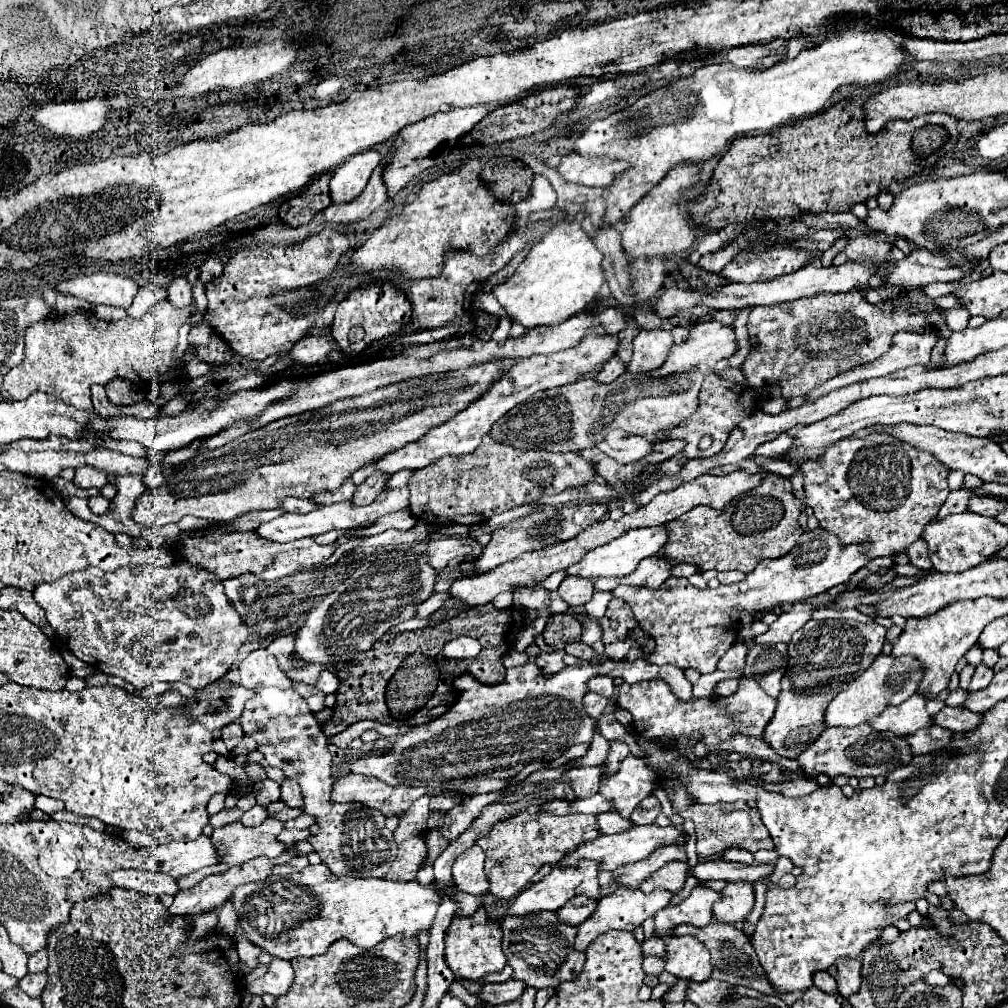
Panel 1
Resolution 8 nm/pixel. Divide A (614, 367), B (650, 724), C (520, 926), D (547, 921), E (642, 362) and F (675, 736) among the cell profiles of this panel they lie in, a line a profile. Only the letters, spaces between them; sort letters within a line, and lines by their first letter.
A
B F
C D
E

